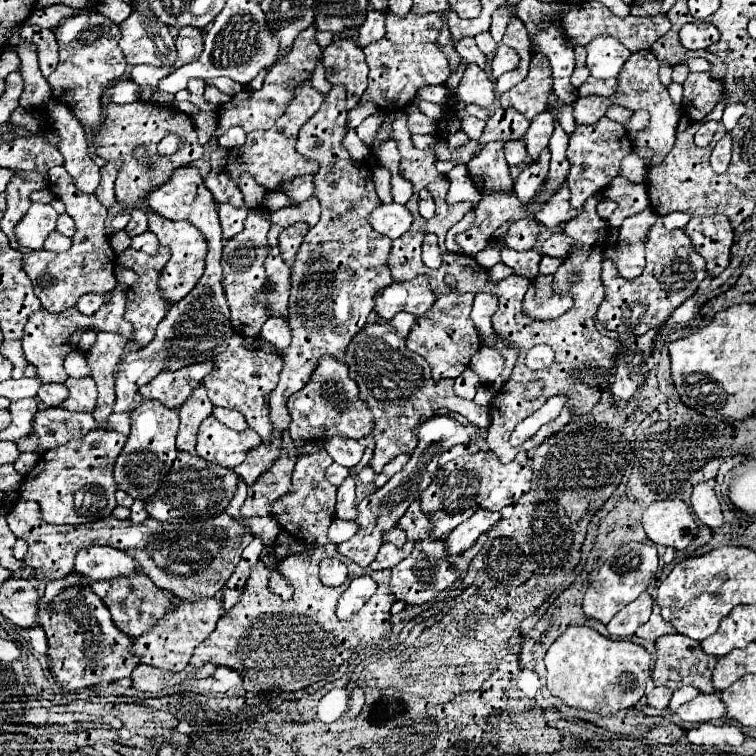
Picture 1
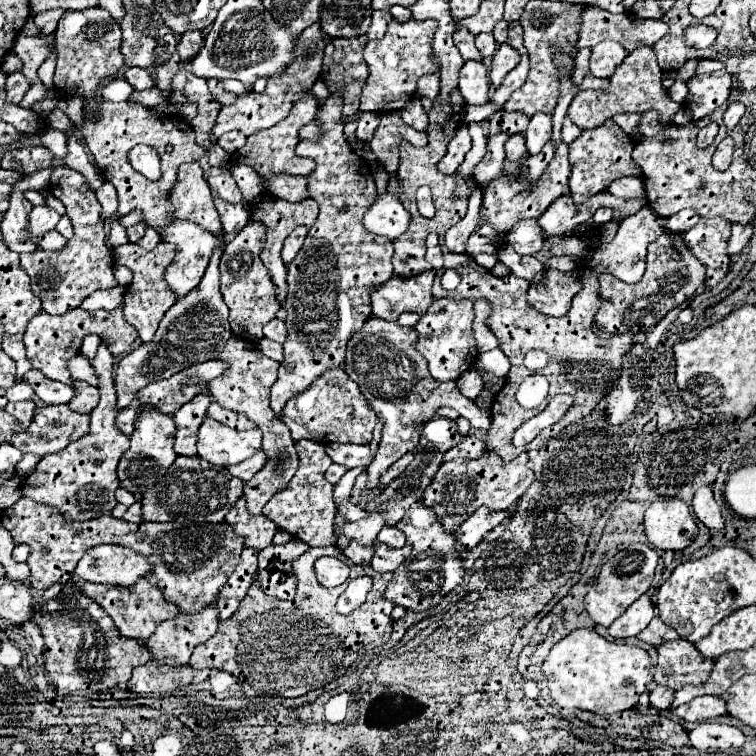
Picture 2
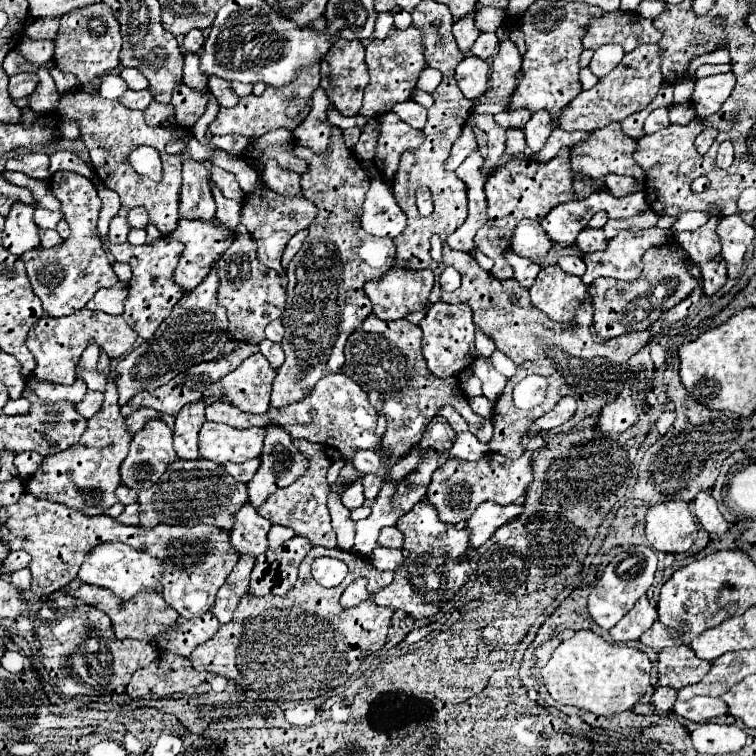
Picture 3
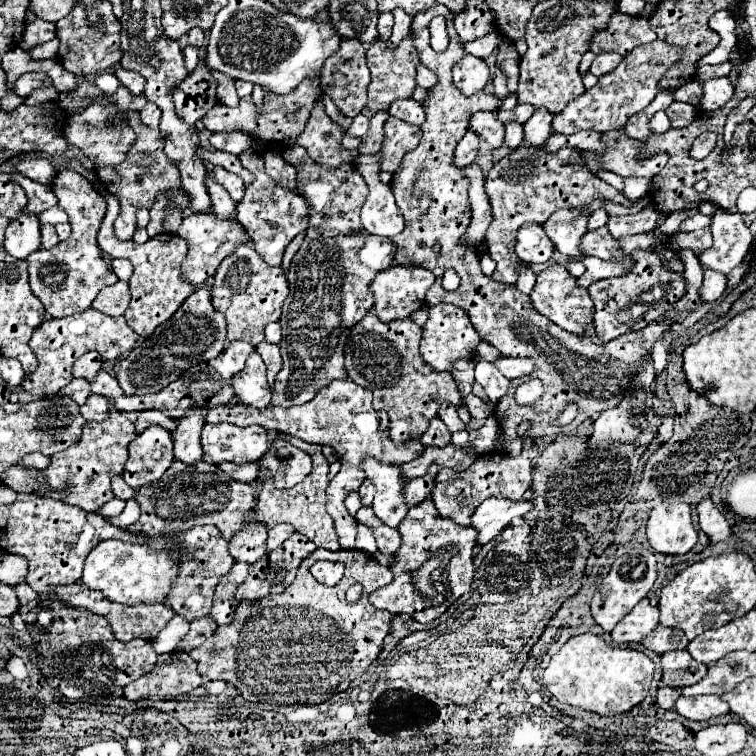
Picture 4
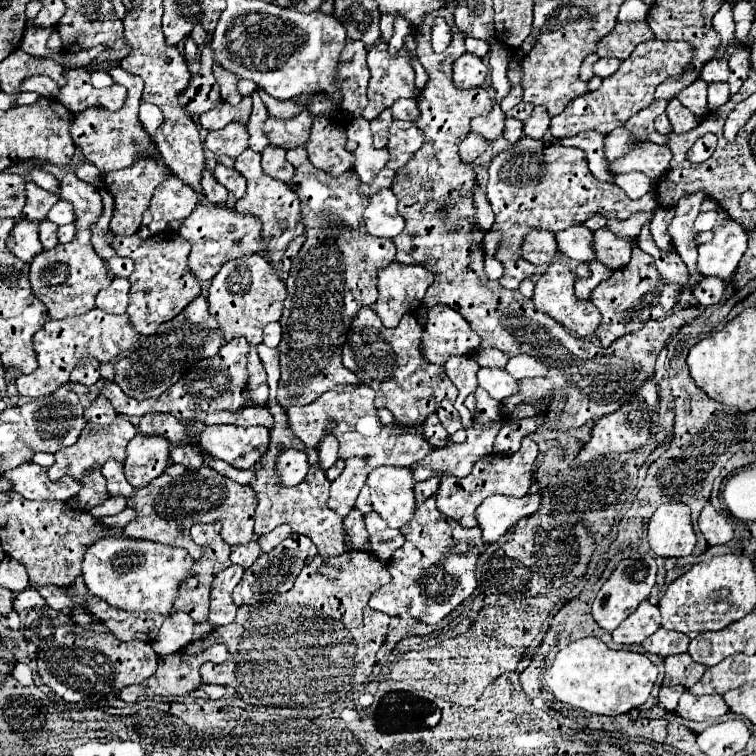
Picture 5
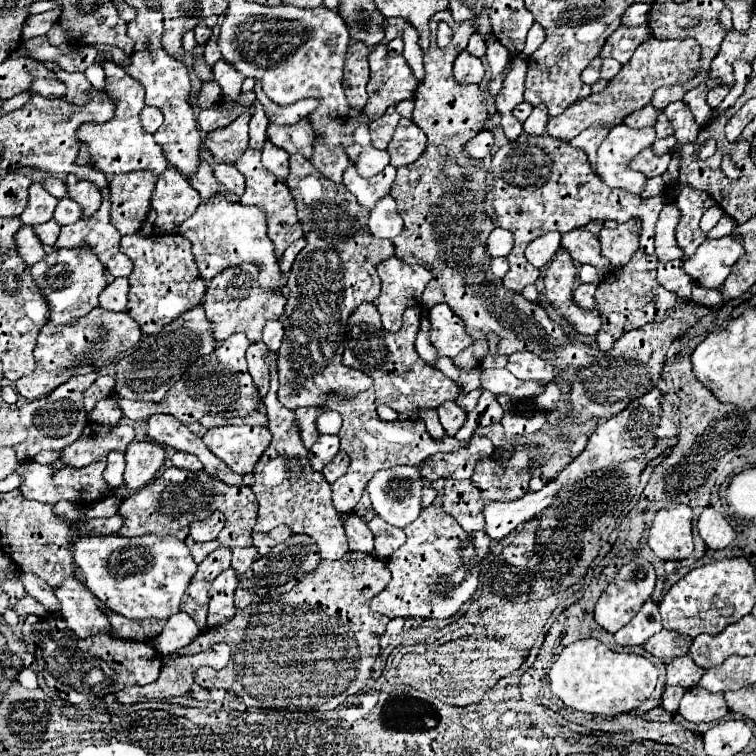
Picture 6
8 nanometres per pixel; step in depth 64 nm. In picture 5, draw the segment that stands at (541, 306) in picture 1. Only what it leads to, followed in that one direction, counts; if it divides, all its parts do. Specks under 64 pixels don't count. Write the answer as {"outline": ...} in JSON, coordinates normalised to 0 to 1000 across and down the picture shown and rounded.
{"outline":[[[741,347],[728,349],[728,354],[709,373],[704,399],[709,402],[709,407],[714,413],[730,418],[738,429],[743,429],[746,434],[751,434],[759,444],[772,447],[772,444],[783,442],[791,434],[791,429],[794,429],[794,413],[791,413],[791,407],[780,397],[767,397],[759,389],[759,373],[762,373],[762,365],[759,365],[759,360],[749,349],[741,349]]]}

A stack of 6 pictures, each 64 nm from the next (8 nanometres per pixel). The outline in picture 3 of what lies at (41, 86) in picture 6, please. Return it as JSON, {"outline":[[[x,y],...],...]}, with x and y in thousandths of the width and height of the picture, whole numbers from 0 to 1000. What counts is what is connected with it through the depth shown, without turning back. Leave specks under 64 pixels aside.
{"outline":[[[19,98],[13,101],[13,111],[11,111],[11,124],[16,132],[40,127],[45,122],[45,116],[50,114],[50,101],[48,98]]]}

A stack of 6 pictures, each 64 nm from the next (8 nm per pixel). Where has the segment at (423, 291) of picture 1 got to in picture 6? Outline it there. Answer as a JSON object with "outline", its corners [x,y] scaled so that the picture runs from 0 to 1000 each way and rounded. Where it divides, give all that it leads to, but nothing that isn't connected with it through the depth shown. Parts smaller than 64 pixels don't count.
{"outline":[[[519,339],[503,349],[500,365],[505,370],[505,386],[495,397],[495,405],[505,418],[505,431],[513,439],[524,439],[532,431],[534,410],[556,402],[571,362],[561,352],[542,352]]]}

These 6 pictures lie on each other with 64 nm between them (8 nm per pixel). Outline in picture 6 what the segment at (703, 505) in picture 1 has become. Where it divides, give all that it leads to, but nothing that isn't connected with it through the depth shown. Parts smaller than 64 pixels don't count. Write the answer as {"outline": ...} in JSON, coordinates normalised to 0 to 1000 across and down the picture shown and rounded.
{"outline":[[[942,669],[929,675],[929,680],[923,685],[923,701],[926,701],[926,709],[934,717],[934,722],[942,728],[955,728],[974,712],[971,698]]]}

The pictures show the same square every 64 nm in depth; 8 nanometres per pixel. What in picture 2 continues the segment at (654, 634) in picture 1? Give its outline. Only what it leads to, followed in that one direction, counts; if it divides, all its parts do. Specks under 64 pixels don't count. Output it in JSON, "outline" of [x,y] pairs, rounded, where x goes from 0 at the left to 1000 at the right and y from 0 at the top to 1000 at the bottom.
{"outline":[[[865,815],[862,823],[857,825],[857,831],[852,831],[852,833],[844,839],[844,844],[852,847],[852,849],[857,849],[857,852],[862,852],[862,854],[873,854],[873,852],[881,849],[881,847],[894,847],[894,844],[897,844],[897,836],[894,836],[892,831],[881,828],[881,825],[873,820],[873,815]]]}

